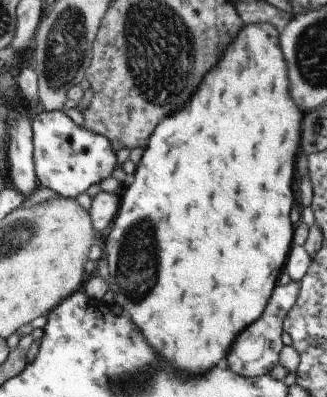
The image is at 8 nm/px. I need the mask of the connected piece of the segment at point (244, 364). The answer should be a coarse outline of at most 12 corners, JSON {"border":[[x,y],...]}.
{"border":[[299,282],[272,290],[256,322],[238,334],[228,368],[268,375],[283,347],[282,320]]}

